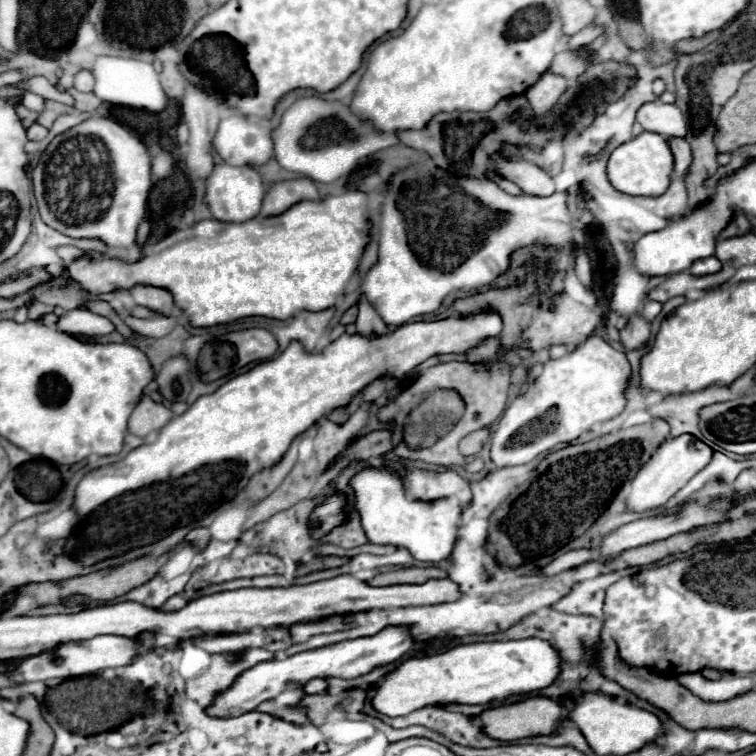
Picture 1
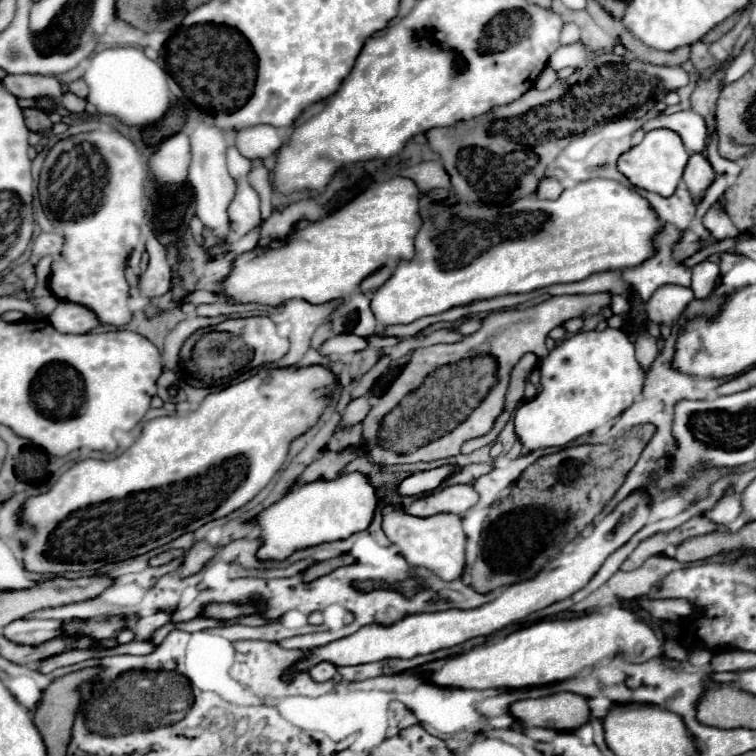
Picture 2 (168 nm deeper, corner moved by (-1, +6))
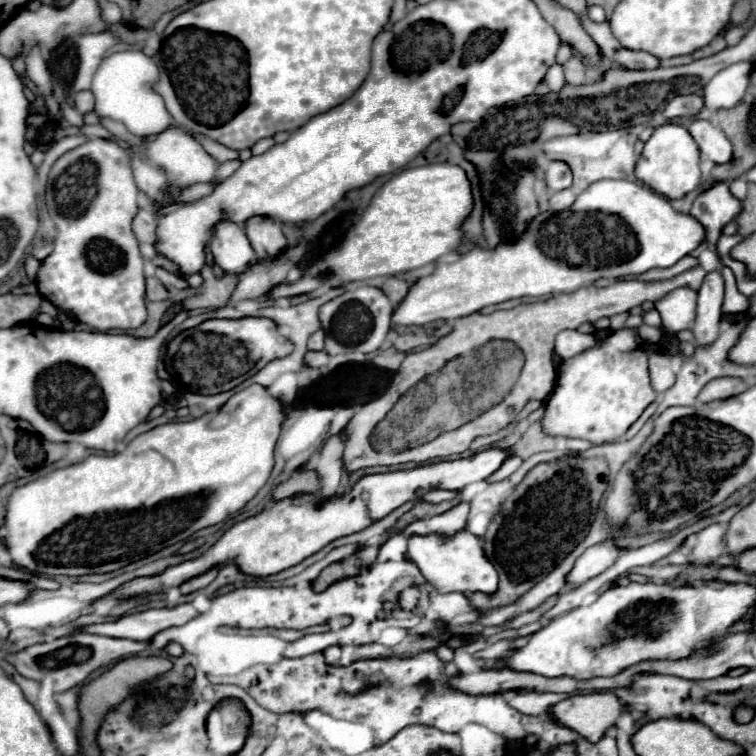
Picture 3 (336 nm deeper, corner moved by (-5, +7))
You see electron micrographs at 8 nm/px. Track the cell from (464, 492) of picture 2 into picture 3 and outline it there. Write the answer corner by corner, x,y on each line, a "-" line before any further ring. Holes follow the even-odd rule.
461,500
459,504
455,504
451,510
443,512
443,514
435,514
435,516
427,516
427,518
419,518
419,520
411,522
405,528
405,532
407,534
439,532
443,536
453,536
455,532
459,532
459,530
465,528
467,514
469,514
469,502

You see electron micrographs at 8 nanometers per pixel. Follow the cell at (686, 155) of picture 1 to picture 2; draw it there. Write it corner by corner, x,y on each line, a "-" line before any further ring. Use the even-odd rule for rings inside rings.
691,155
683,173
683,181
695,203
701,201
701,193
715,181
715,171
703,155

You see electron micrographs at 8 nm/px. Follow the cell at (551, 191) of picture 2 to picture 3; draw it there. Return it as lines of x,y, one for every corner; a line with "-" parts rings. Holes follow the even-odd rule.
565,188
565,190
555,192
555,194
549,198
549,208
551,208
551,210
555,210
555,212
561,212
563,208
569,208
569,206
573,204
573,200
575,200
573,190

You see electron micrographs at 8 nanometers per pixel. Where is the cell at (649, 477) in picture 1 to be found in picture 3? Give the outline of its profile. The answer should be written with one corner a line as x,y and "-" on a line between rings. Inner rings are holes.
613,538
595,544
591,548
587,548
575,562
575,566
571,568
571,572
567,574
567,588
573,586
581,586
587,580
599,576
601,572
605,572
621,554
621,548
615,544

